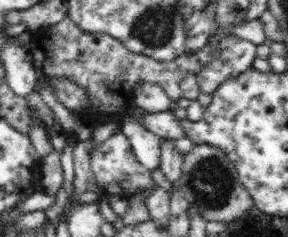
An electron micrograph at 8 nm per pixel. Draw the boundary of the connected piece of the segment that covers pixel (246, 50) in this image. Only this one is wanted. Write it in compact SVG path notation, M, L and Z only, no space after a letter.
M225 36L218 42L217 56L211 59L197 75L199 91L213 93L226 80L253 68L256 58L256 42Z

